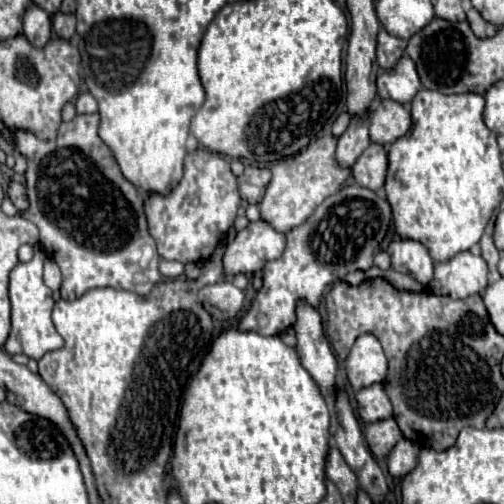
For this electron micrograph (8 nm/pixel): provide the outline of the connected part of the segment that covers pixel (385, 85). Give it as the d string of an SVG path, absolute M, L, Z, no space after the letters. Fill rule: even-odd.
M403 56L393 70L385 70L377 76L379 98L393 98L401 104L413 100L413 96L421 90L421 82L417 76L417 68L409 56Z

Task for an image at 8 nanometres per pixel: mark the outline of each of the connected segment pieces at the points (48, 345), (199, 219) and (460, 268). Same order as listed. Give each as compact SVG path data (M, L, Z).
M37 248L35 256L27 264L19 264L11 270L9 276L9 296L11 296L11 334L7 338L5 350L13 354L27 354L33 360L41 360L43 354L51 350L59 350L63 346L63 338L57 334L53 320L51 320L51 310L53 310L53 298L51 290L43 282L43 262L45 262L45 252Z
M197 148L195 152L187 152L185 174L183 174L181 182L169 194L151 192L147 196L145 216L147 216L147 224L149 224L149 234L155 238L157 250L165 260L177 260L177 262L183 262L183 264L203 262L213 254L219 240L233 226L239 204L241 204L241 196L239 196L239 190L237 190L237 176L231 172L229 162L225 158L221 158L217 152Z
M465 250L447 262L435 264L435 276L429 282L429 290L455 300L471 294L483 294L489 282L487 274L487 262Z

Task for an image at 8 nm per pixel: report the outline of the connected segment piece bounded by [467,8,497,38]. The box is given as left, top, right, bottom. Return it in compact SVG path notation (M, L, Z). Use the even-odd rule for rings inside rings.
M471 8L471 10L467 12L467 20L469 20L469 24L471 24L471 30L473 30L475 36L479 36L479 38L491 38L491 36L497 32L497 26L489 24L487 20L483 20L481 14L479 14L475 8Z

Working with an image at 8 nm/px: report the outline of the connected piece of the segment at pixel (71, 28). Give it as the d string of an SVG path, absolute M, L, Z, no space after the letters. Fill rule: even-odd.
M57 12L53 16L53 34L59 38L65 38L65 40L71 40L75 34L75 16Z

